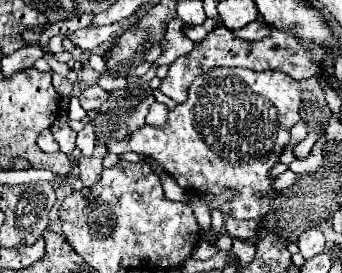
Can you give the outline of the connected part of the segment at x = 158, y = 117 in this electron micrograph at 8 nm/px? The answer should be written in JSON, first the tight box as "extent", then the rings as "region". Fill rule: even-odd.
{"extent":[147,101,169,127],"region":[[[155,101],[155,103],[149,107],[147,123],[149,123],[149,125],[155,125],[155,127],[161,127],[161,125],[165,123],[165,119],[167,119],[167,113],[169,113],[169,109],[167,109],[163,103]]]}

